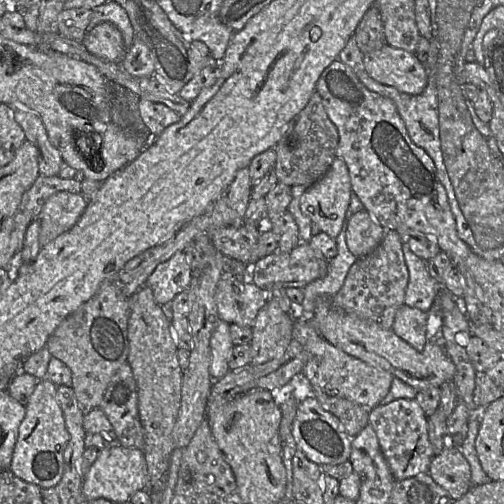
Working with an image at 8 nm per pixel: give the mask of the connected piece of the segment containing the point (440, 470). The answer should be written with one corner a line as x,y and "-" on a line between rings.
446,445
433,457
428,474
454,501
472,487
470,465
459,449
452,445

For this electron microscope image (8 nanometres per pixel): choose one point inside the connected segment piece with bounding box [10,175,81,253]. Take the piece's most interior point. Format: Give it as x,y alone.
33,200

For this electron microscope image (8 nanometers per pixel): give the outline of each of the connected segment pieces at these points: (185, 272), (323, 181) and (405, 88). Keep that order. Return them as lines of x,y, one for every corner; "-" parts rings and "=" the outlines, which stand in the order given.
184,251
175,253
169,260
159,264
146,280
151,288
155,302
163,306
173,298
187,291
191,281
191,269
=
336,157
328,171
306,189
300,209
321,232
335,239
351,201
352,185
346,163
=
385,44
363,57
365,71
377,82
410,95
421,94
427,86
425,65
415,53

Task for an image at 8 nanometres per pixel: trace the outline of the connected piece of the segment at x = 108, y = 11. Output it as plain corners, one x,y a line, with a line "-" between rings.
107,1
103,5
94,8
88,31
103,22
109,22
119,29
127,50
132,46
135,39
134,30
125,9
118,3

